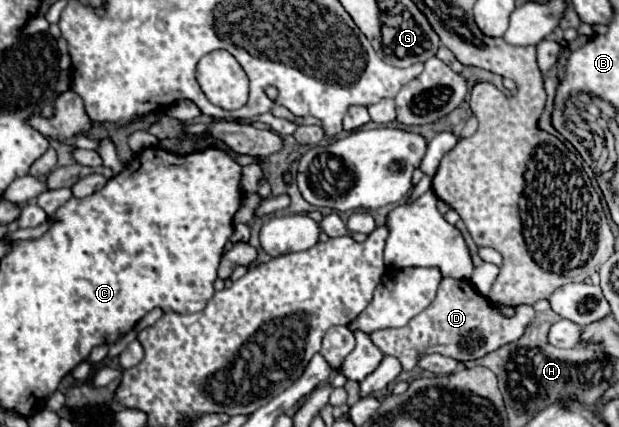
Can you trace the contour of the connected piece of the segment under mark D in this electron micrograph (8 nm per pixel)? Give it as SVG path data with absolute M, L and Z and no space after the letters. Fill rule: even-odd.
M445 277L439 283L437 297L425 309L425 313L419 313L405 327L379 329L375 333L369 333L369 339L381 349L383 355L391 355L399 359L403 371L411 371L417 365L419 357L437 351L441 351L441 355L451 357L459 363L485 357L487 353L517 341L525 333L533 317L535 317L535 309L527 305L519 305L513 317L505 317L491 301L487 301L481 293L477 293L471 281Z

